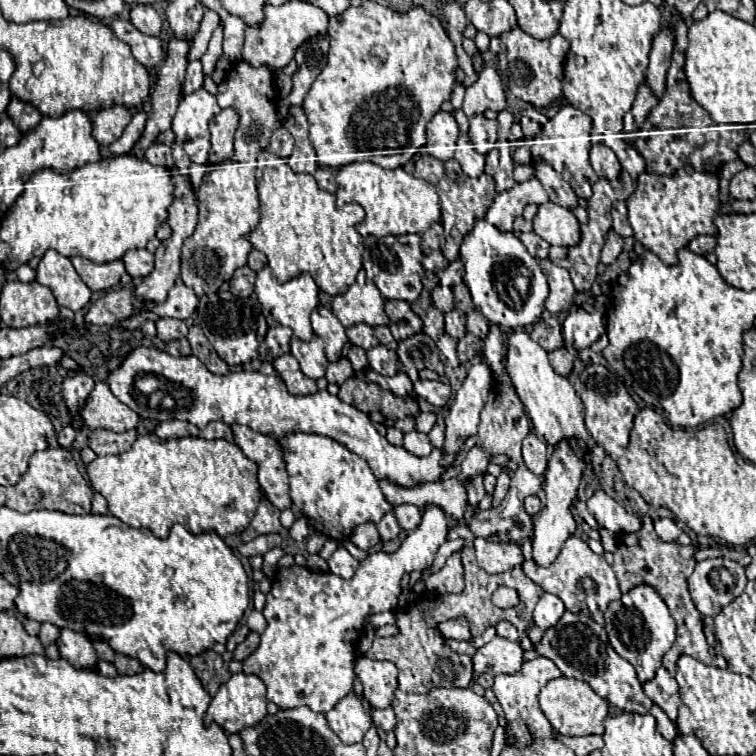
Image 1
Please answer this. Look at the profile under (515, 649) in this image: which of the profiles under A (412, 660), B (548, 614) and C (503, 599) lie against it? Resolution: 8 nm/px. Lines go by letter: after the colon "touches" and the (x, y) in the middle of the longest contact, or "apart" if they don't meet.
A: touches (472, 664)
B: apart
C: apart

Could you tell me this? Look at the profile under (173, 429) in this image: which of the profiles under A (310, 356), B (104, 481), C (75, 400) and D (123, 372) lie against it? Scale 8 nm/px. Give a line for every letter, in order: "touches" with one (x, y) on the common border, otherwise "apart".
A: apart
B: touches (174, 437)
C: apart
D: touches (181, 420)

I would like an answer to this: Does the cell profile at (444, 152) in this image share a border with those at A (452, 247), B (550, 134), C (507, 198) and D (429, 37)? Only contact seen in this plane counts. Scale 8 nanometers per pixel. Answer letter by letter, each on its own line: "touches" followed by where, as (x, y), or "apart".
A: touches (439, 158)
B: apart
C: apart
D: touches (426, 125)

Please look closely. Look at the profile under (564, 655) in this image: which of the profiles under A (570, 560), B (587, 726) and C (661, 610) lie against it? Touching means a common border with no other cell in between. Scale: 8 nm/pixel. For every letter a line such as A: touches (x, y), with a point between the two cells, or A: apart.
A: touches (586, 615)
B: touches (589, 685)
C: touches (620, 655)

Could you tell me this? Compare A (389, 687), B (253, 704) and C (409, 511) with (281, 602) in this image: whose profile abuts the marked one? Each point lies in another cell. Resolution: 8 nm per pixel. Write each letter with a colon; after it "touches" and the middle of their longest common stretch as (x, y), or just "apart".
A: touches (353, 670)
B: touches (261, 679)
C: touches (420, 521)

